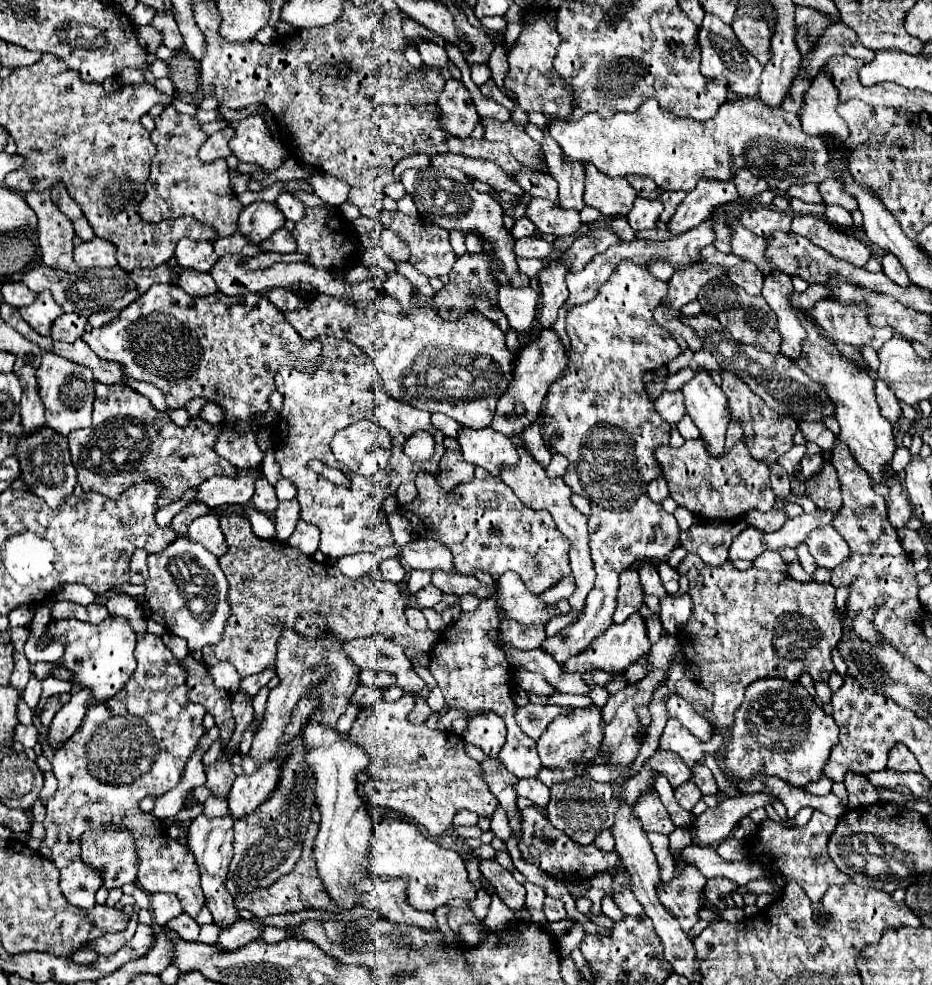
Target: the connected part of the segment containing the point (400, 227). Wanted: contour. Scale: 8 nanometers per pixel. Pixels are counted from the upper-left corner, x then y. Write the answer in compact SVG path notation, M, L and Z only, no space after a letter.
M383 211L381 213L381 221L387 229L395 231L401 235L401 239L409 245L411 249L411 257L409 257L409 263L419 271L423 273L425 277L445 277L453 263L455 263L455 253L451 249L451 243L449 243L449 233L443 233L441 227L435 227L435 223L429 223L429 221L423 221L423 217L405 217L401 211Z

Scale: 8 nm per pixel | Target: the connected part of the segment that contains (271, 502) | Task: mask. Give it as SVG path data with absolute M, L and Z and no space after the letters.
M265 477L257 479L255 481L255 495L251 501L259 511L275 511L275 507L277 507L275 487L269 485L269 481Z

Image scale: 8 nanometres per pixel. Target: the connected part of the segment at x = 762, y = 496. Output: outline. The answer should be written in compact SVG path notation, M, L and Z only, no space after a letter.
M701 439L685 441L681 447L663 445L655 451L669 485L669 495L677 505L689 509L695 517L703 519L739 519L751 509L763 513L771 511L775 497L769 485L769 467L751 457L744 443L737 441L731 453L711 457Z

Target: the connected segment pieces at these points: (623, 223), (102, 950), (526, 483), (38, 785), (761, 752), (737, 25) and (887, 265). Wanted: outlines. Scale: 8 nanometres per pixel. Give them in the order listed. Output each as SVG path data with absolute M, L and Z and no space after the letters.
M617 216L611 221L611 230L622 241L631 241L635 239L635 232L630 227L626 216Z
M133 915L133 917L129 919L129 927L127 927L123 933L103 935L103 937L99 937L97 941L85 941L85 943L81 945L81 949L91 949L91 951L95 951L95 953L99 953L99 955L111 955L111 953L115 953L117 949L121 949L121 947L133 937L135 929L137 929L137 915Z
M515 437L515 445L517 445L517 451L519 451L519 463L517 463L511 471L503 471L503 473L501 473L501 479L513 489L513 493L515 493L529 509L547 509L547 511L553 515L555 525L557 525L571 541L569 560L573 577L575 577L575 583L577 583L577 589L575 589L575 593L569 597L569 605L571 605L571 613L579 613L579 611L583 609L585 597L587 597L587 593L593 589L593 581L595 581L595 571L593 571L593 563L588 546L588 519L571 503L573 493L571 487L567 487L567 483L565 483L563 479L551 479L551 477L547 477L547 473L543 471L543 467L539 467L539 465L531 459L531 455L523 449L521 437Z
M37 773L35 775L35 783L33 783L33 787L31 787L31 791L25 795L25 797L21 797L21 799L17 799L17 801L11 801L11 799L5 799L3 803L7 803L9 807L21 807L21 809L31 809L33 807L33 803L39 799L39 793L41 793L41 789L43 789L43 775L41 773Z
M767 677L745 689L745 699L735 711L731 739L723 747L723 767L735 781L767 773L795 787L805 787L823 775L823 765L837 741L839 729L835 719L825 715L803 685Z
M737 17L733 23L737 39L747 47L747 51L765 65L769 59L769 37L773 33L771 23L753 17Z
M885 253L885 255L881 257L881 265L883 265L883 273L885 273L891 281L895 281L895 283L901 285L901 287L907 287L907 285L909 285L909 281L907 281L907 271L903 269L903 265L899 265L899 261L897 261L897 257L895 257L893 253Z

